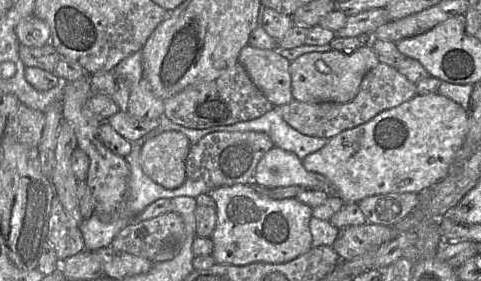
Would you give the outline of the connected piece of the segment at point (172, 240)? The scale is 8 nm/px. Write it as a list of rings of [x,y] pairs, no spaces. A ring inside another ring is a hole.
[[[170,211],[148,220],[131,221],[113,238],[110,246],[159,263],[174,258],[185,239],[182,217]]]

